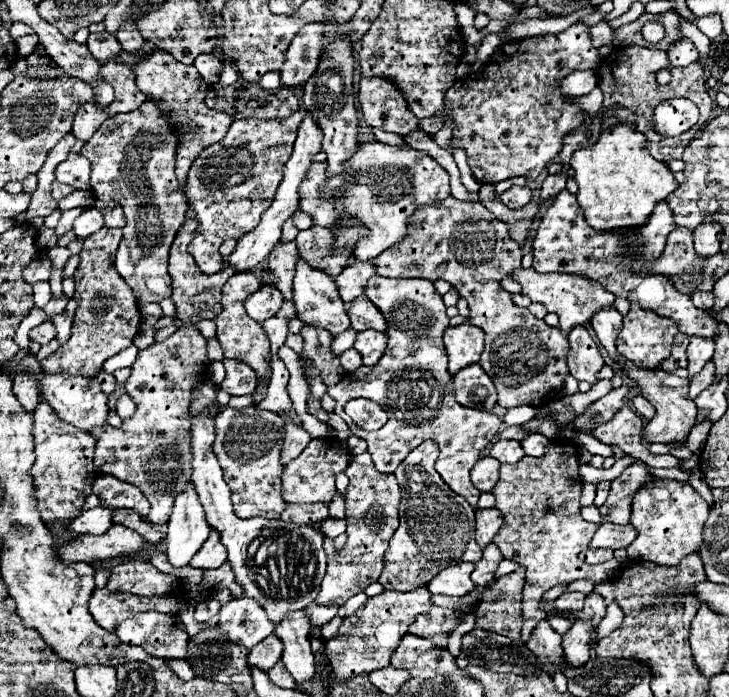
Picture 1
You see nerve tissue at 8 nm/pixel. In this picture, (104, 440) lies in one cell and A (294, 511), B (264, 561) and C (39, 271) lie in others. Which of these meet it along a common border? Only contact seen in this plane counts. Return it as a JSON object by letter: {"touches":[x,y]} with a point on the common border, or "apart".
{"A":"apart","B":{"touches":[190,402]},"C":"apart"}

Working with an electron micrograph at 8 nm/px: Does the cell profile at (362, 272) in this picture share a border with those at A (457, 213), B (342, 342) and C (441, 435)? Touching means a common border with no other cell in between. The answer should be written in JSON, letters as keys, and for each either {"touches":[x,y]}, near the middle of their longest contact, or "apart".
{"A":{"touches":[374,266]},"B":"apart","C":{"touches":[367,282]}}

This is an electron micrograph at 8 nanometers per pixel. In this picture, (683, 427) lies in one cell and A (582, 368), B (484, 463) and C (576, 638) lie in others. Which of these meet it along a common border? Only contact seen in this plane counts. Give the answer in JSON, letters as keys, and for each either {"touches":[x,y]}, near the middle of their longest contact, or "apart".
{"A":"apart","B":"apart","C":"apart"}

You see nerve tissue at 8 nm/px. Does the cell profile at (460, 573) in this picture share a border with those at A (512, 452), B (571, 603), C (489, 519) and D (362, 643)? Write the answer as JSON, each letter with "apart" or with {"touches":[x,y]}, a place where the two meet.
{"A":"apart","B":"apart","C":"apart","D":{"touches":[429,590]}}

